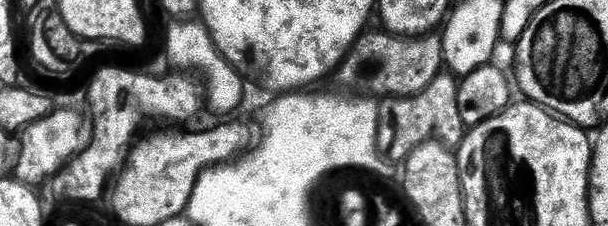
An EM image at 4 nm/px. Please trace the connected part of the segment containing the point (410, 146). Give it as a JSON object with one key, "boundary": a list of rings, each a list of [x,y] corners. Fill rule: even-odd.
{"boundary":[[[440,75],[424,87],[414,97],[399,97],[391,100],[390,125],[394,128],[394,134],[390,137],[390,146],[385,146],[384,153],[390,161],[401,163],[416,147],[420,147],[425,141],[439,141],[447,147],[457,147],[462,144],[464,126],[460,119],[460,113],[456,107],[456,95],[458,94],[458,81],[450,75]]]}

